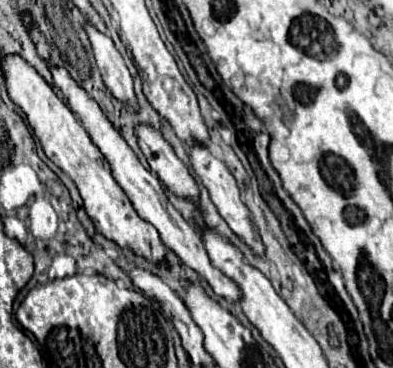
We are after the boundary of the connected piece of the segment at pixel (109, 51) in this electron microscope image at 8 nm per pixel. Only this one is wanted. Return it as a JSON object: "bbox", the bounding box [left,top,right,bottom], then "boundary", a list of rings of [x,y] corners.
{"bbox":[84,20,138,108],"boundary":[[[88,20],[84,22],[84,30],[88,34],[96,66],[98,66],[108,90],[118,100],[122,100],[126,104],[126,108],[136,108],[138,104],[136,104],[136,94],[134,94],[134,86],[132,86],[132,76],[124,64],[122,54],[116,50],[110,34],[100,32]]]}

